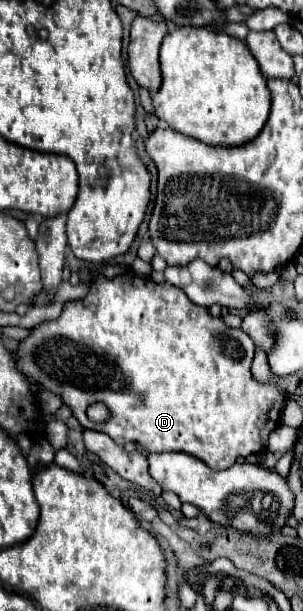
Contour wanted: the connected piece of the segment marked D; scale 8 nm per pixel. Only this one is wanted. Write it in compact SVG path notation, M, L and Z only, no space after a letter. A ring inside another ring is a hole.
M126 272L126 274L122 274L122 276L114 278L114 280L108 280L104 276L96 278L94 284L90 286L90 292L88 292L86 298L76 300L76 302L68 302L58 320L38 324L32 330L32 334L20 344L20 350L16 354L18 368L32 382L40 384L44 390L50 390L50 392L58 394L62 398L62 402L72 410L72 414L78 418L78 422L84 428L108 434L118 446L126 446L128 442L138 442L148 452L180 450L180 452L186 452L186 454L202 460L212 470L226 470L226 468L234 466L238 456L246 458L250 454L266 452L268 436L280 424L280 414L282 414L282 410L286 406L286 396L284 396L284 392L280 388L254 380L254 376L250 372L252 358L254 358L254 342L250 340L250 336L246 336L246 332L242 332L240 328L234 330L234 328L226 326L222 322L222 318L212 318L206 308L198 308L198 304L190 304L190 300L186 300L186 294L180 288L174 288L174 286L170 286L166 282L164 284L156 284L150 278L142 278L142 276L138 276L134 272ZM94 402L106 404L106 408L110 412L110 418L106 422L102 422L102 424L96 424L96 422L92 422L86 416L86 408L90 404L94 404Z

